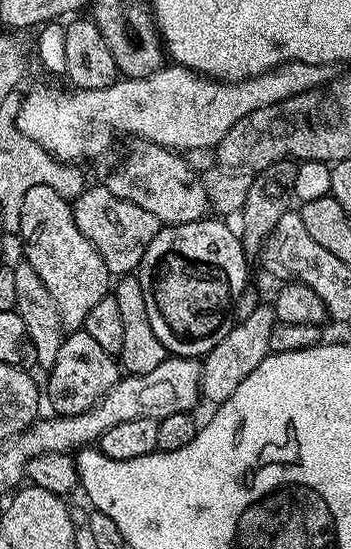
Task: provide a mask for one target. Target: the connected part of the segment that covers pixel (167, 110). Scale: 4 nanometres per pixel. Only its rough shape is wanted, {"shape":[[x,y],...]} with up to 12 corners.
{"shape":[[284,62],[242,82],[166,64],[98,90],[37,86],[17,126],[65,164],[129,134],[216,148],[243,116],[333,81]]}

